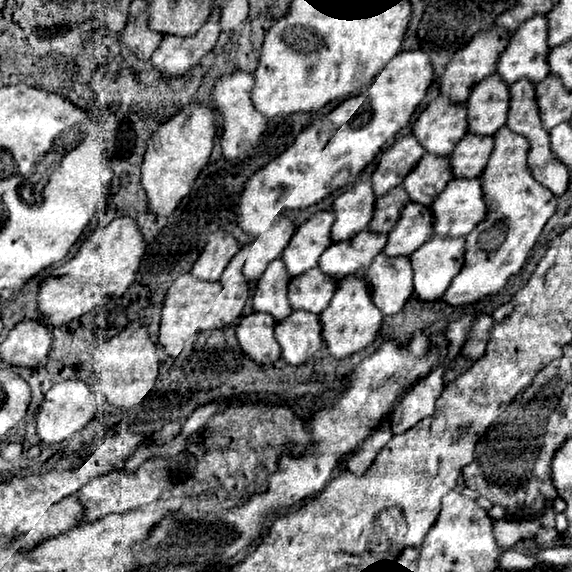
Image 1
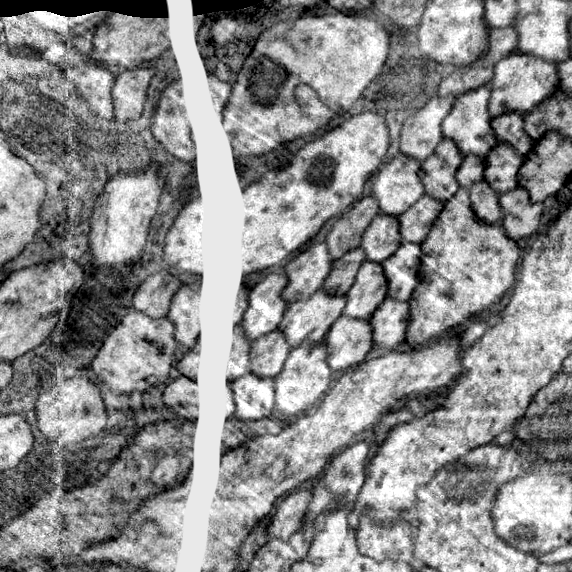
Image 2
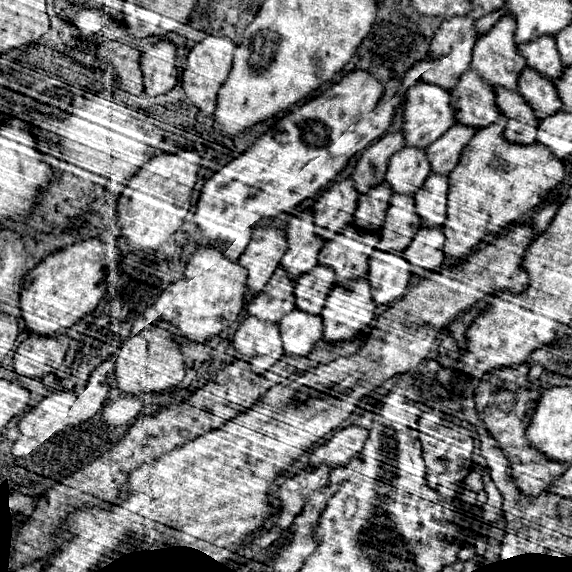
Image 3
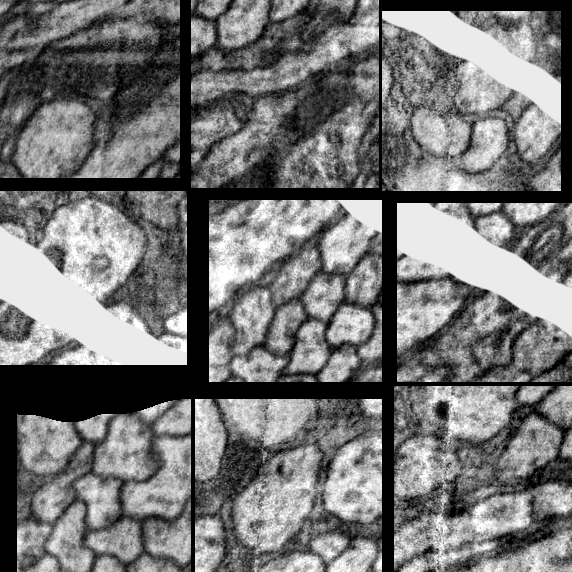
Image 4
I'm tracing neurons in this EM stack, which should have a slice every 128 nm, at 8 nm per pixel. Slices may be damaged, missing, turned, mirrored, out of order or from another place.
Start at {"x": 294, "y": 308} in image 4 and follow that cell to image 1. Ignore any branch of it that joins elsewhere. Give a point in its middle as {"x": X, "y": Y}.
{"x": 387, "y": 215}

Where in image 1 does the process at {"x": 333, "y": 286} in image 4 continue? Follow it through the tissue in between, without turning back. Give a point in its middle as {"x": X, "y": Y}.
{"x": 434, "y": 174}

